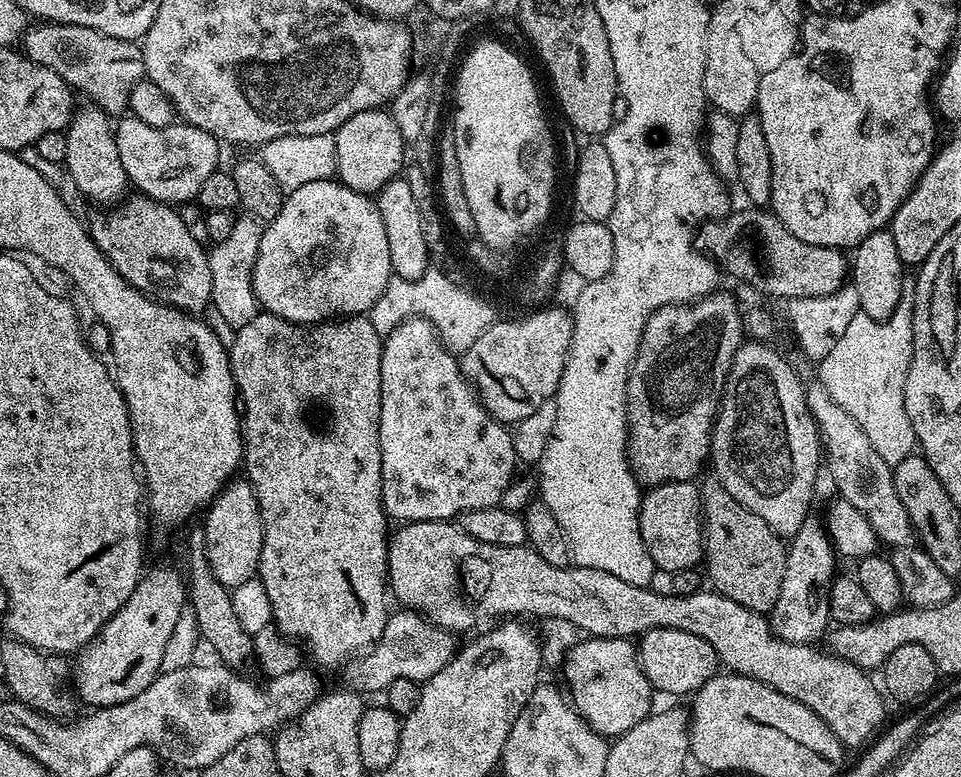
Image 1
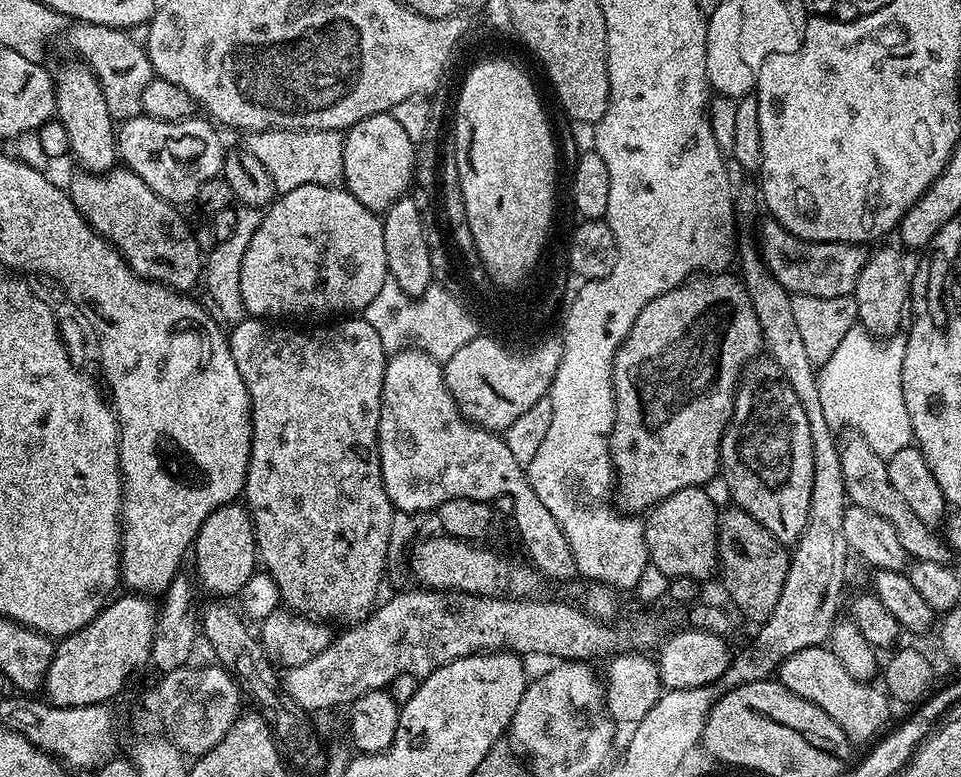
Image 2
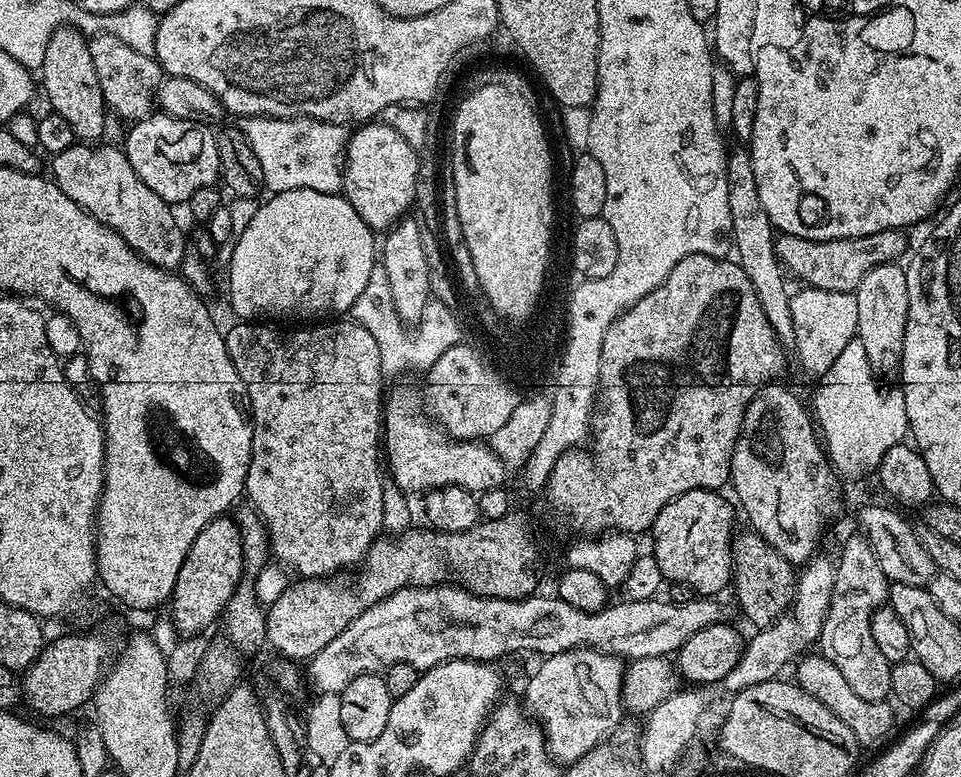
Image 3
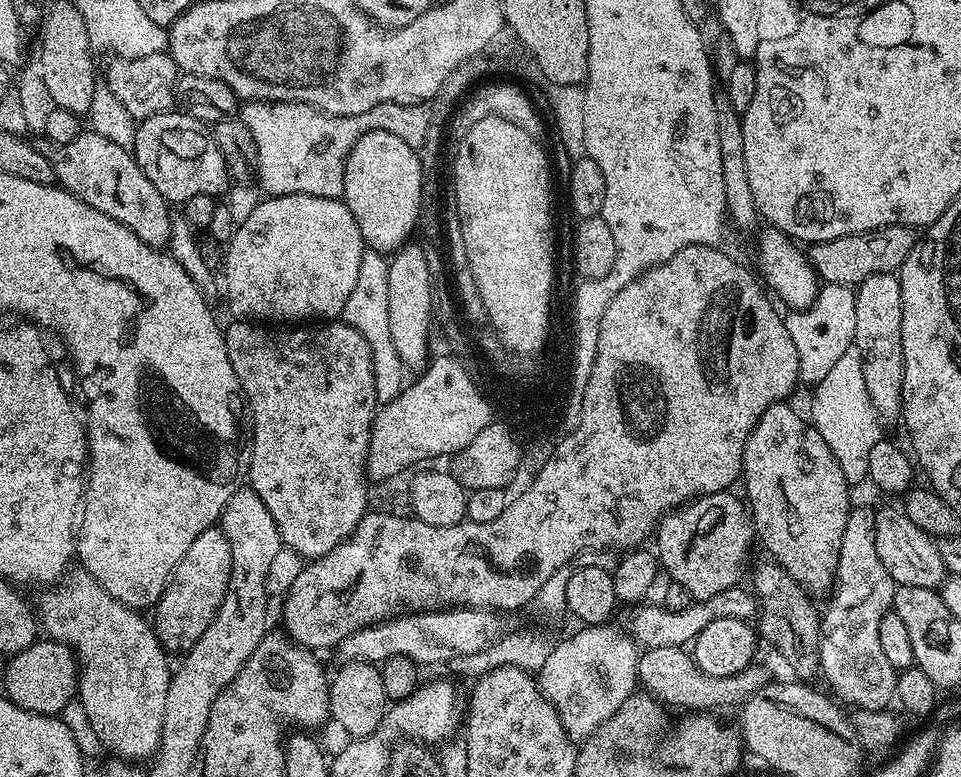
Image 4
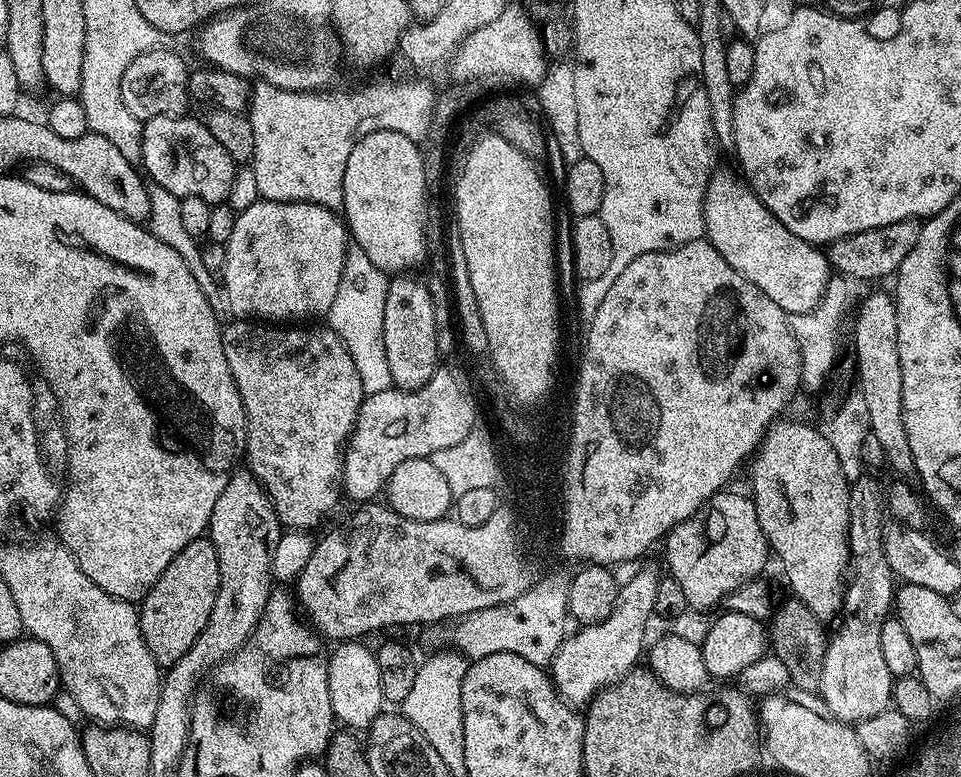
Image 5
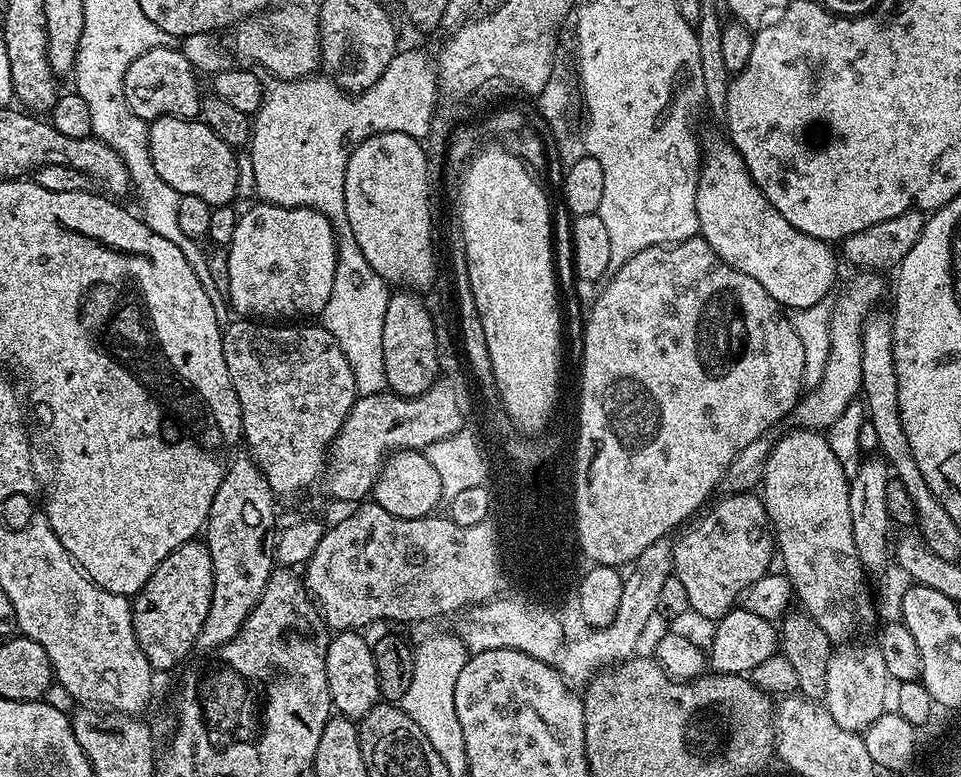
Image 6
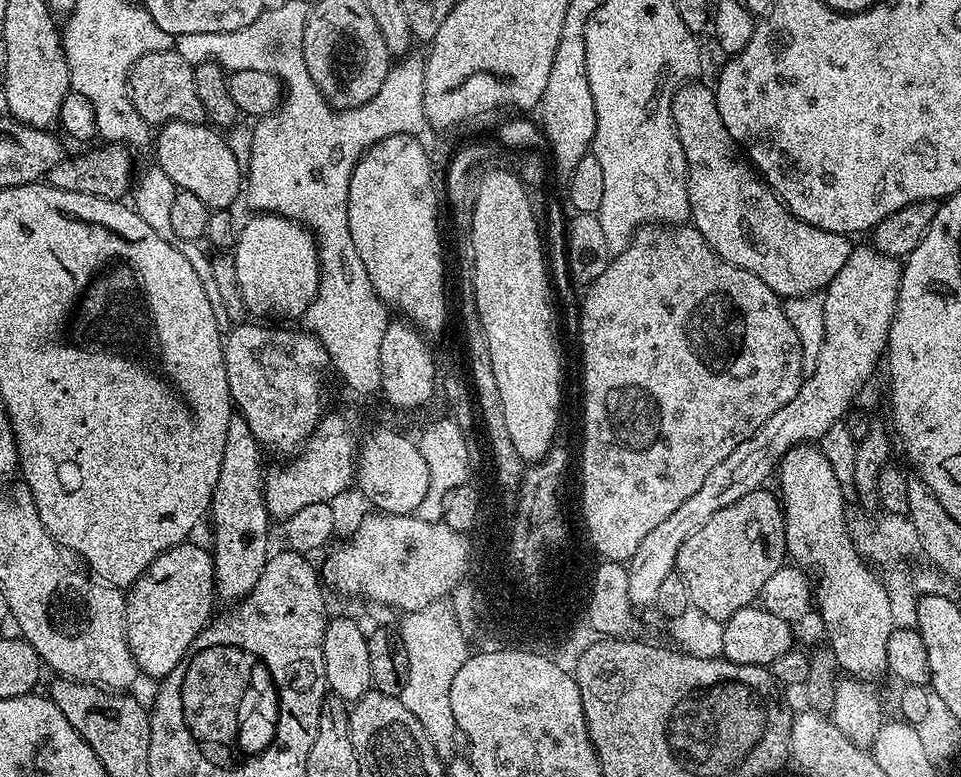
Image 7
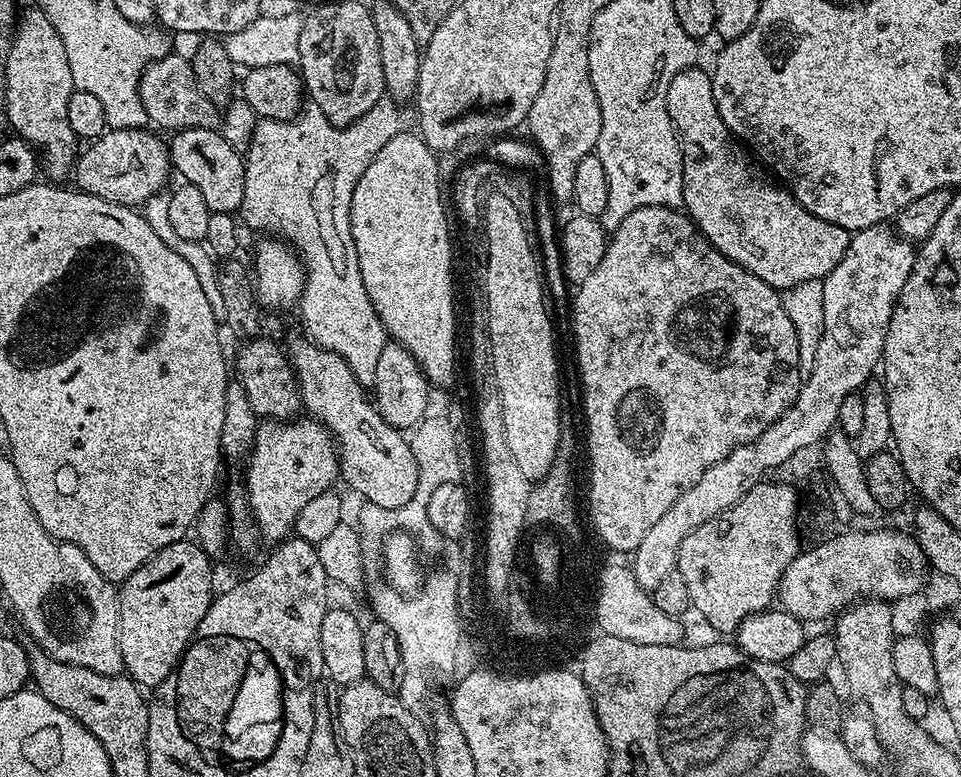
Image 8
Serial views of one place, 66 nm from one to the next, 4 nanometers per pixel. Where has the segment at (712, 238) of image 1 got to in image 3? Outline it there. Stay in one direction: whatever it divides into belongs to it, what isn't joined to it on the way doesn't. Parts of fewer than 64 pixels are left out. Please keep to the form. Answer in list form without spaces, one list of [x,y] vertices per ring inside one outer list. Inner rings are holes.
[[[899,228],[845,240],[807,240],[780,234],[775,237],[775,250],[783,271],[789,277],[797,276],[801,285],[818,290],[855,292],[862,278],[867,272],[874,270],[874,266],[890,264],[901,259],[899,256],[908,248],[908,240],[904,236],[907,235]]]

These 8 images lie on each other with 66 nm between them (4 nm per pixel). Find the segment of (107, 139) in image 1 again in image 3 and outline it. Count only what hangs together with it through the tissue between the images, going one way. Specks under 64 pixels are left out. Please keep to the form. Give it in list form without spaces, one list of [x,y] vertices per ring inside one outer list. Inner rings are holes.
[[[56,26],[45,42],[45,62],[38,76],[44,79],[44,92],[48,95],[47,107],[62,114],[74,129],[77,141],[96,142],[106,132],[106,105],[102,86],[98,82],[98,70],[94,70],[94,58],[90,58],[89,37],[76,28]]]

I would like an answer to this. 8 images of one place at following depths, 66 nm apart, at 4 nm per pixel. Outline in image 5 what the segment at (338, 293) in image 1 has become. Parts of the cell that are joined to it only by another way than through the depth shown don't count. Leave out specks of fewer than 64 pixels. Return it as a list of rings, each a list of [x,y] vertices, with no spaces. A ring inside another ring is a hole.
[[[263,198],[256,200],[254,206],[238,213],[234,222],[234,231],[231,232],[227,242],[222,285],[230,302],[231,315],[253,322],[312,322],[315,321],[312,320],[315,316],[323,317],[334,306],[334,300],[338,298],[339,286],[344,278],[344,263],[348,261],[349,247],[350,233],[345,221],[333,209],[323,208],[321,204],[307,204],[306,202],[282,202]]]

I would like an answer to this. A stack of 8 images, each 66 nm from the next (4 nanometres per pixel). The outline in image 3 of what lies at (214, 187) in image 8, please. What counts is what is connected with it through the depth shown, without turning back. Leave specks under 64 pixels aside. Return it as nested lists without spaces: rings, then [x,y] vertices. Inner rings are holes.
[[[153,114],[131,125],[128,137],[122,143],[122,150],[134,166],[134,174],[158,194],[167,204],[183,205],[194,194],[194,190],[213,187],[220,180],[217,133],[211,127],[174,118]]]

